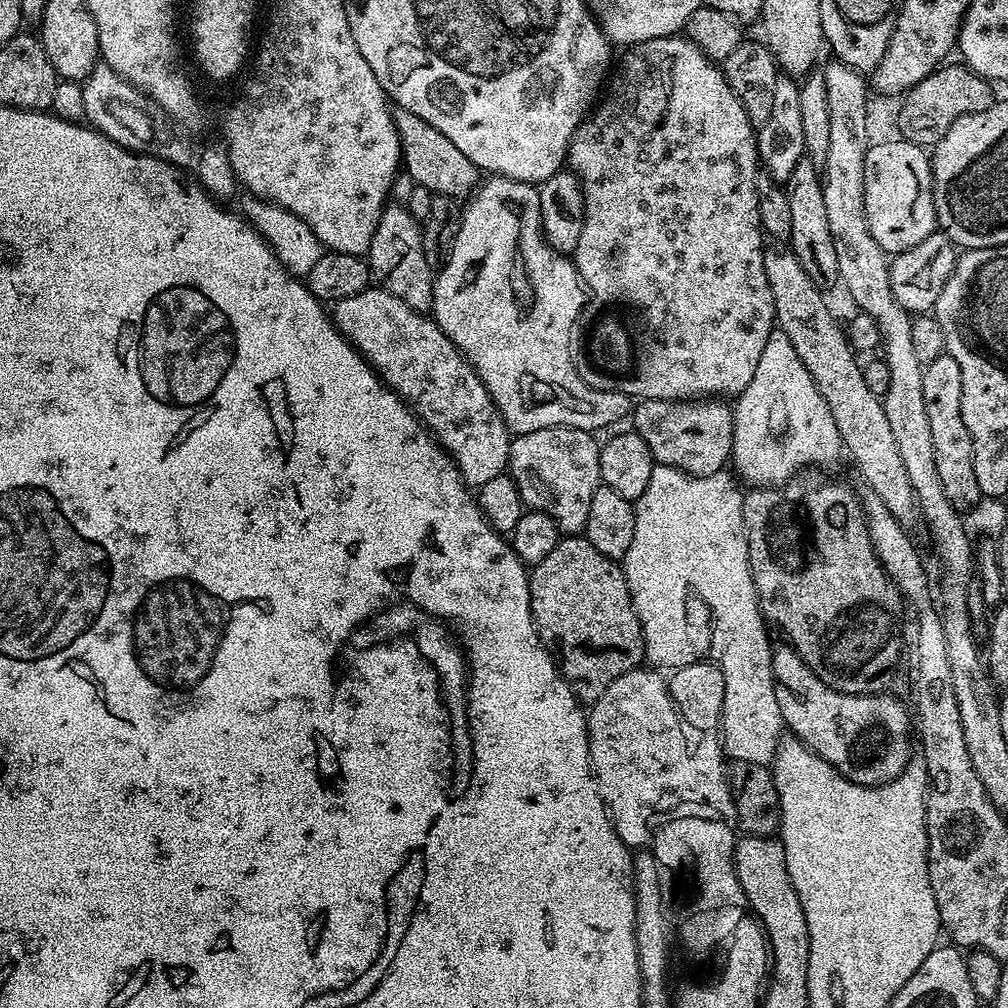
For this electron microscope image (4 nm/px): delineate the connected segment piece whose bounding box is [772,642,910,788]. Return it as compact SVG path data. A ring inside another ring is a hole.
M784 642L772 649L772 673L785 729L814 754L830 762L840 776L867 788L878 788L904 773L904 765L910 759L907 736L910 712L906 704L904 709L903 702L889 694L855 696L836 692L818 679L800 655ZM888 732L896 736L889 744Z

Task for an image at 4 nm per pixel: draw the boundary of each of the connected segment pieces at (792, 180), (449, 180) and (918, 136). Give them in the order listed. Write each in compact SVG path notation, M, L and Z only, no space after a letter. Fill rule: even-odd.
M807 158L800 160L798 166L794 166L794 174L790 174L786 182L786 191L790 198L790 247L798 262L802 262L802 270L810 274L810 282L814 282L822 290L829 290L828 288L837 287L840 275L838 253L834 251L834 238L830 238L830 225L826 219L823 189L822 176L817 165Z
M402 108L395 113L395 117L400 155L406 172L408 168L409 181L442 196L471 196L482 180L482 173L474 166L474 162L470 162L470 158L466 158L466 154L462 154L462 150L458 150L458 146L454 146L446 134L442 134L442 130L434 130L434 126L418 118L418 114L410 114L410 110Z
M945 63L926 78L922 78L922 82L915 84L903 97L904 105L896 116L896 128L900 131L897 133L903 139L921 146L935 145L942 134L946 134L946 130L954 126L959 116L978 114L994 102L993 85L989 81L971 72L963 63L952 63Z

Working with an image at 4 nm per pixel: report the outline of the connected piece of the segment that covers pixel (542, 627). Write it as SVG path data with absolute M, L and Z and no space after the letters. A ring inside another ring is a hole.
M568 534L561 538L542 562L531 565L528 585L532 620L540 641L552 653L560 675L571 684L577 700L591 702L598 699L614 678L622 678L622 674L645 663L642 626L632 605L623 567L617 561L606 558L606 554L598 554L598 550L590 546L587 536Z

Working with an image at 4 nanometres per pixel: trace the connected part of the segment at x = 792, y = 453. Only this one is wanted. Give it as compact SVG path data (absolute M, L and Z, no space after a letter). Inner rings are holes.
M774 330L766 346L762 346L762 358L758 358L758 370L754 370L750 386L746 386L746 390L734 400L730 464L735 475L741 481L744 479L748 486L785 484L805 471L804 464L832 464L840 452L842 456L840 431L834 422L834 414L830 414L830 406L826 406L826 398L822 398L814 378L810 378L810 370L802 366L802 358L798 358L794 346L790 346L788 335Z

